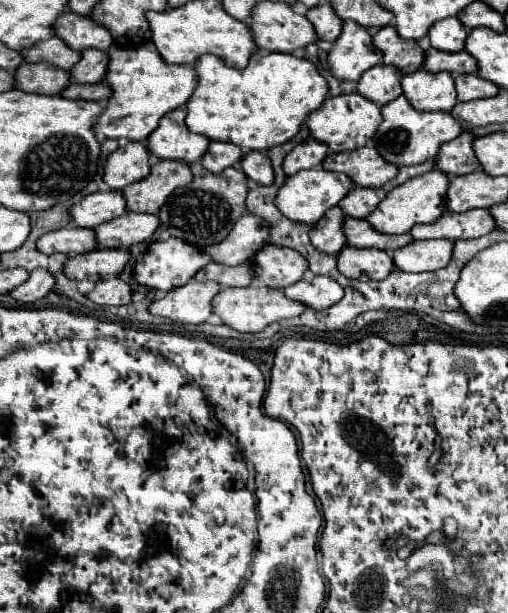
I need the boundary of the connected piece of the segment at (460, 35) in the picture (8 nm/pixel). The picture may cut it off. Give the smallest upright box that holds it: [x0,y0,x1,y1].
[428,18,468,52]

